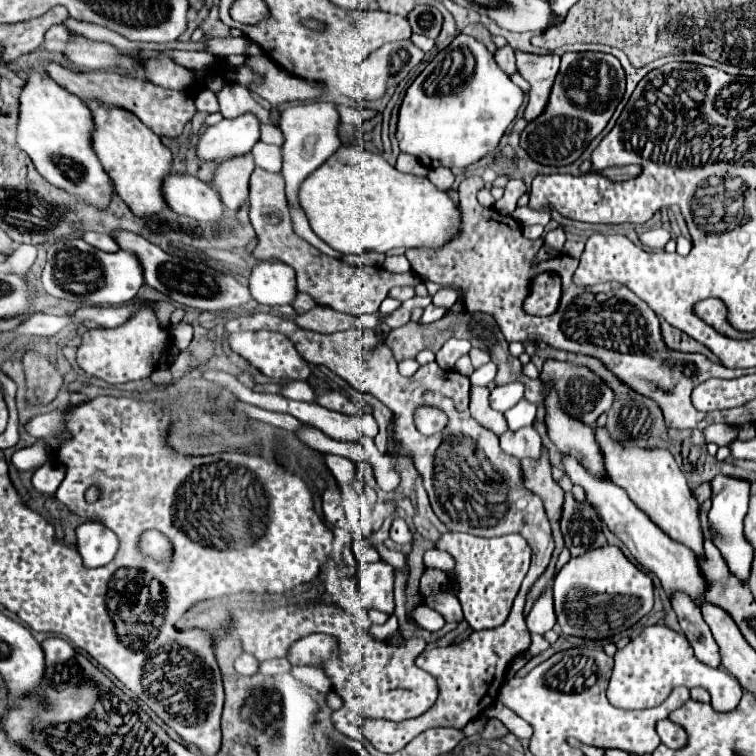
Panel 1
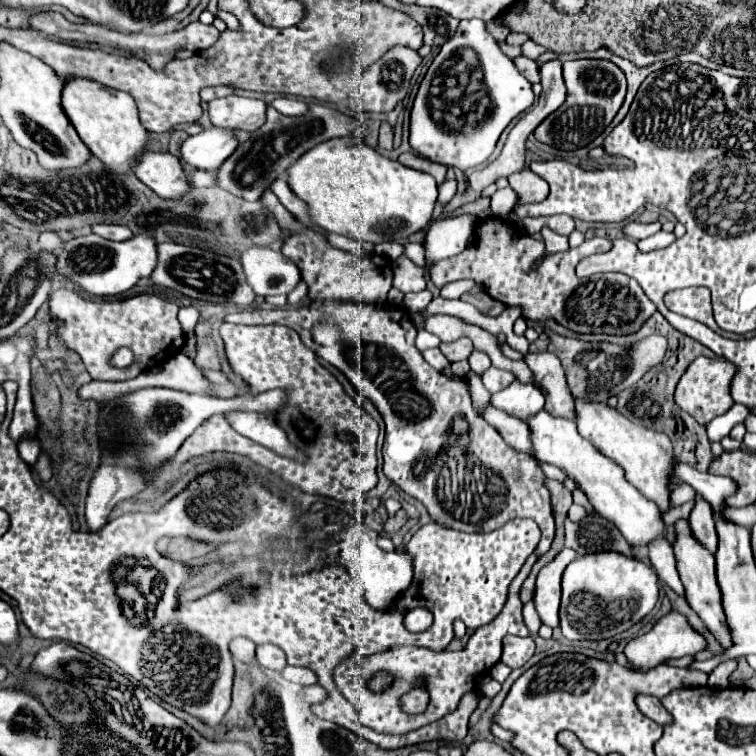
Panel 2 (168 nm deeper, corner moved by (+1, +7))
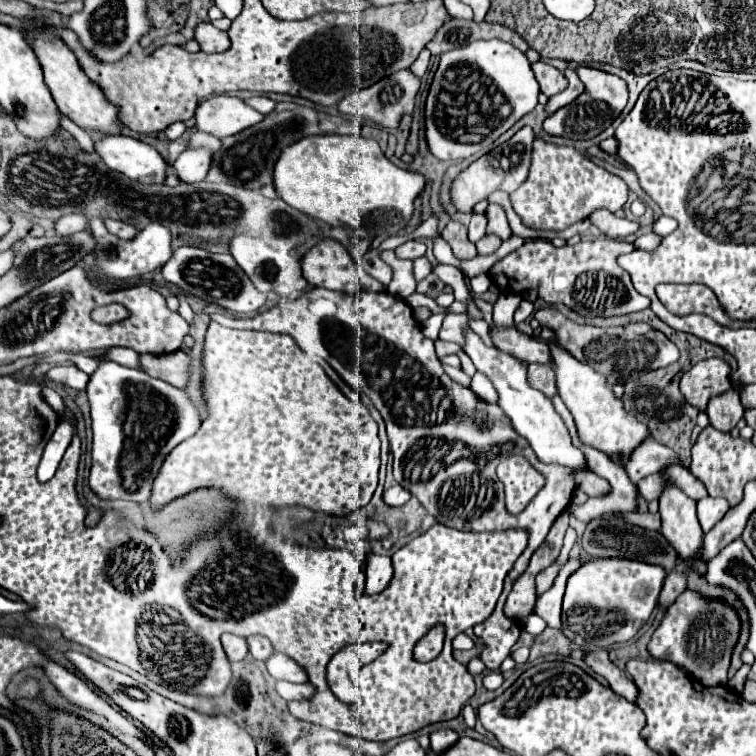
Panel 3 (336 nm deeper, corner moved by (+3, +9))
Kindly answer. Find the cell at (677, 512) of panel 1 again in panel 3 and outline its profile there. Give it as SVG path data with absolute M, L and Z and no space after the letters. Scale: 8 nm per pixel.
M550 340L550 354L552 354L552 364L554 364L558 394L576 420L580 440L588 446L594 446L606 452L608 456L622 454L624 464L626 464L632 450L650 436L648 428L624 410L622 400L614 396L612 388L606 382L606 376L574 360L574 356L570 356L570 352L566 352L556 340Z

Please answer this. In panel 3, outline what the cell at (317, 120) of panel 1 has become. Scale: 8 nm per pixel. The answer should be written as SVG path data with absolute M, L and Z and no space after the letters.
M254 96L254 98L246 98L244 100L246 104L250 104L250 106L254 106L260 114L268 114L270 110L274 110L274 100L270 100L270 98L266 98L266 96Z

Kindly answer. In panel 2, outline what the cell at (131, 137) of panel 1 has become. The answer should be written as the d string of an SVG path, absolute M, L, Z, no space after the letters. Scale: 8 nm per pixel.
M74 78L64 82L62 106L82 142L98 160L108 166L108 170L116 170L116 174L132 172L132 166L136 166L136 158L146 152L148 144L148 132L138 118L138 108L132 96L100 86L94 80Z

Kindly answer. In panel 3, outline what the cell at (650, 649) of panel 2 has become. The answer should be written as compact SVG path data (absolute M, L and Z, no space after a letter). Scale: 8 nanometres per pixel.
M686 590L674 602L674 606L666 610L660 626L654 630L648 642L648 652L652 658L676 664L690 676L698 678L702 686L726 686L732 650L738 642L740 626L740 616L730 604L724 604L722 600L714 602L714 598Z

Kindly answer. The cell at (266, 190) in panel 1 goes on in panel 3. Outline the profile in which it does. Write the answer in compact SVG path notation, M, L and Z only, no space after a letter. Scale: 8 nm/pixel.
M324 240L320 244L316 244L302 260L302 272L304 278L312 284L312 286L322 286L328 290L338 290L338 292L346 292L346 294L358 294L360 290L370 290L370 292L382 292L384 286L374 280L372 276L368 276L350 256L350 252L340 246L334 240Z

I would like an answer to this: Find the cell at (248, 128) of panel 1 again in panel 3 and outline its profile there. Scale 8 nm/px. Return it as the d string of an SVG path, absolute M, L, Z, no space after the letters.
M186 148L172 166L174 166L174 172L176 172L180 182L194 184L194 182L200 182L200 180L206 178L206 174L210 170L210 162L212 162L210 150L206 150L206 148L196 148L196 150Z

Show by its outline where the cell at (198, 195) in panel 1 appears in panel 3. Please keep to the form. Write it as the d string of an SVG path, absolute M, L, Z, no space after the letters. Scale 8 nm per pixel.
M122 134L100 136L94 150L110 170L122 172L144 184L162 184L166 178L166 160L148 144Z

